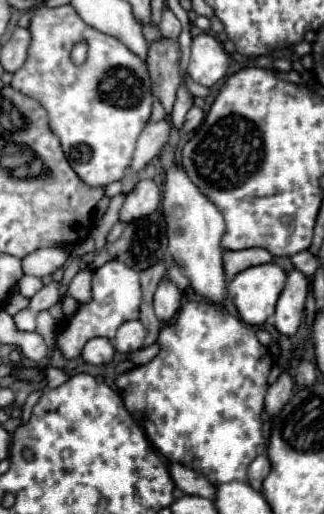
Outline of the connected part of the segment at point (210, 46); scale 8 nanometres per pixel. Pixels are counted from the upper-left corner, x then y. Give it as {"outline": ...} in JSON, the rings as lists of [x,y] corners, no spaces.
{"outline":[[[203,32],[193,38],[187,72],[195,82],[211,88],[225,78],[227,68],[229,68],[229,56],[215,36]]]}

